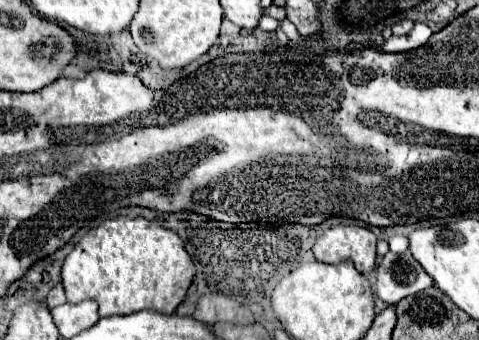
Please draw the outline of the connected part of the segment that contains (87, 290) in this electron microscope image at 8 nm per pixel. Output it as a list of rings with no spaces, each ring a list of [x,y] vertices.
[[[144,208],[143,216],[137,217],[130,217],[120,211],[101,214],[101,224],[94,225],[64,260],[62,284],[70,304],[78,304],[82,300],[96,300],[100,306],[100,316],[126,316],[140,310],[172,314],[178,308],[178,304],[186,298],[196,268],[192,258],[184,250],[182,238],[176,232],[162,228],[156,220],[148,220],[150,212],[156,211]]]

